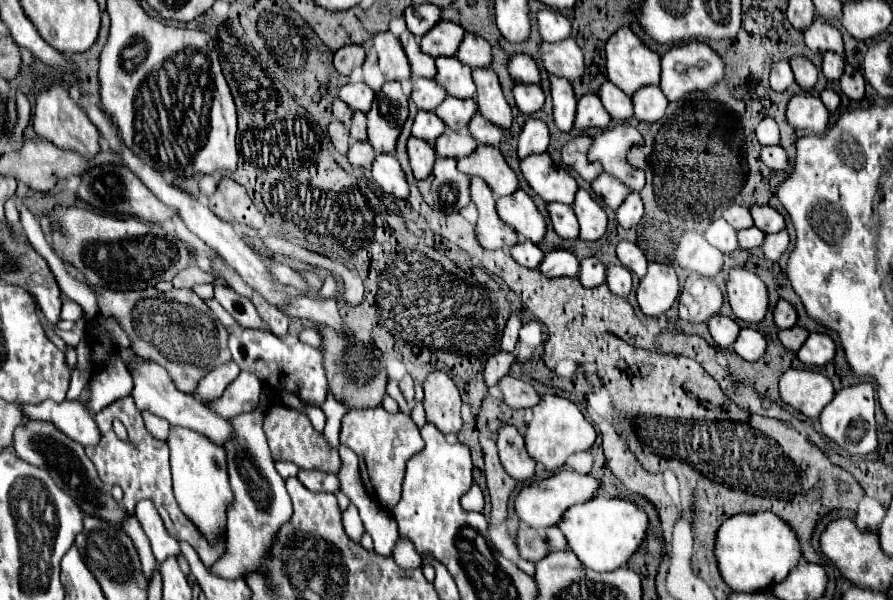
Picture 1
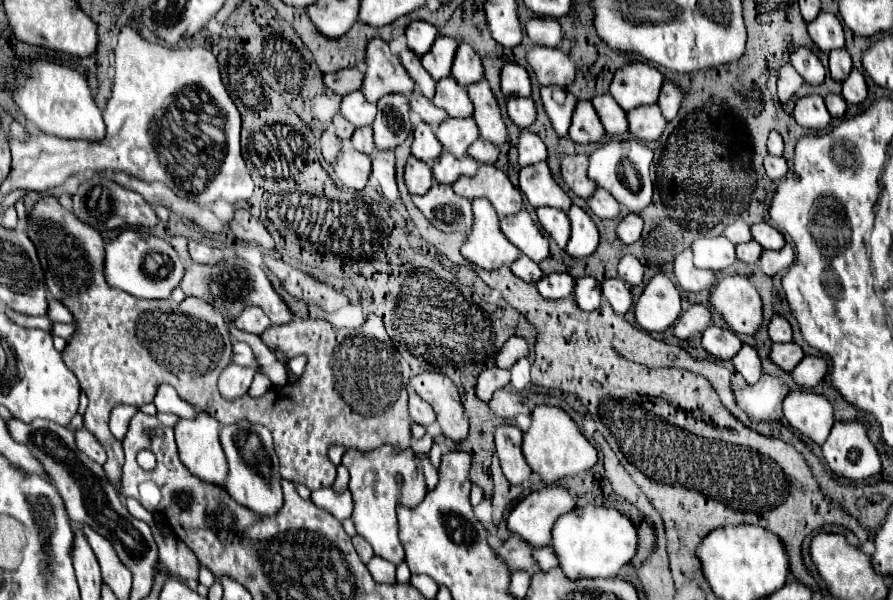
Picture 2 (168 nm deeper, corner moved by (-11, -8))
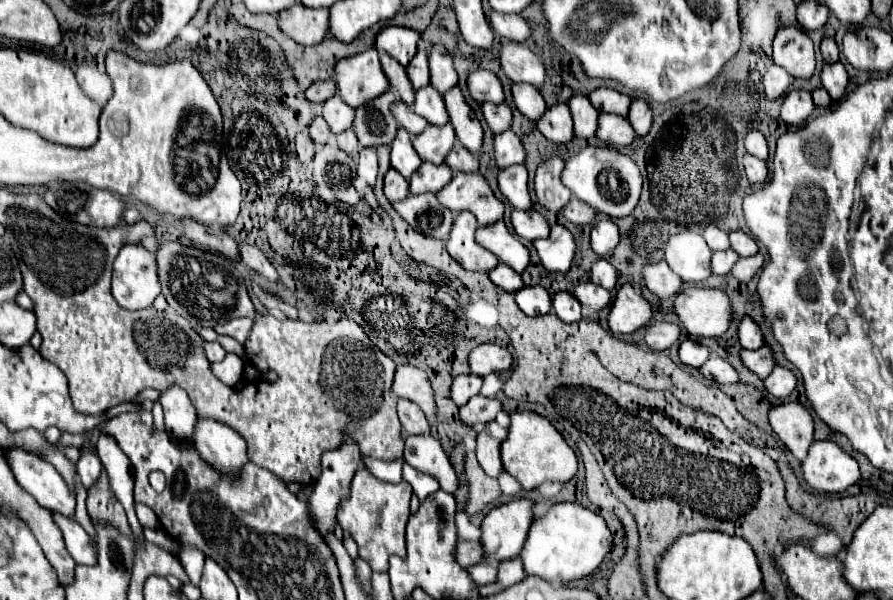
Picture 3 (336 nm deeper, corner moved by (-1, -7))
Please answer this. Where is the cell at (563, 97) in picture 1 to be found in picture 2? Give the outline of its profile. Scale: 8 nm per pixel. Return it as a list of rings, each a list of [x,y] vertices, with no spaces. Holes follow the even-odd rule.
[[[544,86],[542,88],[542,102],[544,102],[544,108],[552,120],[552,126],[554,130],[562,136],[562,138],[568,138],[568,128],[572,124],[572,114],[576,110],[576,104],[578,104],[578,98],[570,92],[566,92],[566,100],[562,104],[558,104],[554,100],[554,86]]]

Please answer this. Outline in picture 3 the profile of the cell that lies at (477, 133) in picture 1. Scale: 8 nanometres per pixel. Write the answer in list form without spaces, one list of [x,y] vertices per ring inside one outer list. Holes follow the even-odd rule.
[[[458,141],[454,143],[452,151],[446,155],[444,163],[446,163],[452,171],[466,171],[466,173],[478,171],[478,157],[476,157],[476,155],[470,155],[470,151],[466,151]]]

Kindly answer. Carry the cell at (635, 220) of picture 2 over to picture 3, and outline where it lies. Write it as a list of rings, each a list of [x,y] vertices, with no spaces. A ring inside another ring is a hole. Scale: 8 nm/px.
[[[604,219],[600,221],[594,229],[592,229],[592,235],[590,235],[590,247],[592,251],[598,255],[598,257],[604,257],[606,253],[610,253],[620,241],[620,235],[618,235],[618,227],[610,221],[610,219]]]

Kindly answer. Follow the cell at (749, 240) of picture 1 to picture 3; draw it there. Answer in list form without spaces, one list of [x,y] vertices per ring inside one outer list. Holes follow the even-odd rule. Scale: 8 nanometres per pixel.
[[[730,249],[714,253],[712,255],[712,273],[714,275],[726,275],[734,267],[736,261],[738,261],[738,255],[734,255],[734,251],[730,251]]]

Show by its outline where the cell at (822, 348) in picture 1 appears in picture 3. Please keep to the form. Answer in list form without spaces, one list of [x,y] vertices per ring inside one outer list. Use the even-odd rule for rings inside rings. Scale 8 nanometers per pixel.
[[[774,367],[772,373],[764,381],[764,387],[766,387],[766,391],[770,395],[784,399],[784,397],[788,397],[794,391],[796,383],[798,381],[796,381],[796,377],[794,377],[792,371],[788,371],[784,367]]]

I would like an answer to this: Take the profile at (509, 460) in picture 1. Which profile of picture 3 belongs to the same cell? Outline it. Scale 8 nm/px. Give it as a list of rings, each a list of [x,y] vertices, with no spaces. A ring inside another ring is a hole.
[[[496,421],[484,425],[476,439],[476,457],[486,475],[498,477],[502,473],[502,461],[498,453],[498,445],[506,439],[506,429],[502,429]]]

